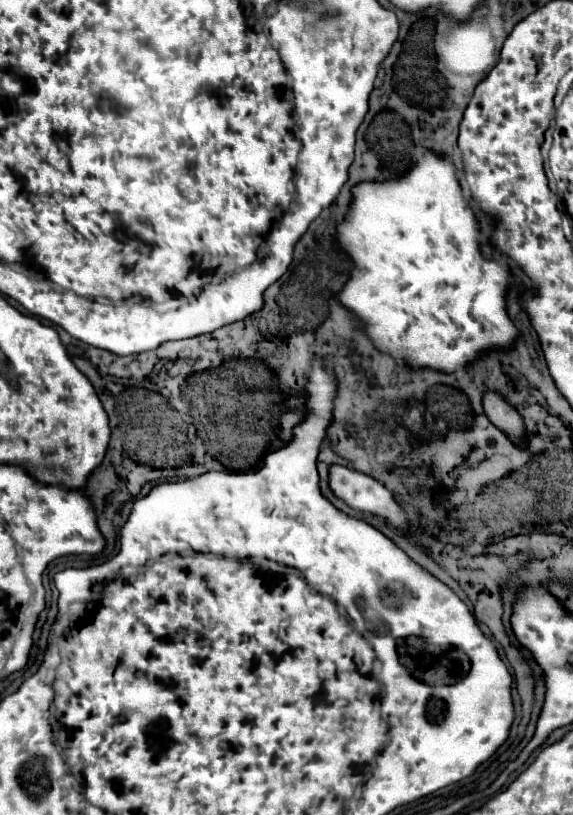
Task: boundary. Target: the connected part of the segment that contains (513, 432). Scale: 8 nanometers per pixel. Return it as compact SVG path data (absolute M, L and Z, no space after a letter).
M486 393L484 409L496 427L506 431L514 443L522 443L524 425L522 425L522 417L518 415L518 411L514 407L510 407L504 399L500 399L498 393Z

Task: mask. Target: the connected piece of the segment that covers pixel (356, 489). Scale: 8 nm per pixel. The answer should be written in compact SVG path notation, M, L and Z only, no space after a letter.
M332 465L330 467L330 487L336 493L336 497L344 499L350 507L362 511L362 513L372 513L382 519L386 519L394 527L406 527L408 517L406 513L398 507L394 501L392 493L384 489L376 479L352 471L342 465Z

